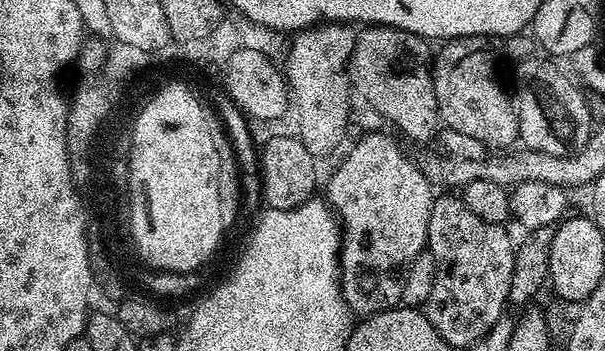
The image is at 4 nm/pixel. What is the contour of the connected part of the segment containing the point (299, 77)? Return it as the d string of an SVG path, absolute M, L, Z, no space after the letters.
M323 22L297 32L286 55L284 74L296 109L296 137L315 159L330 156L342 143L348 127L352 100L348 68L356 49L358 31L344 23Z

